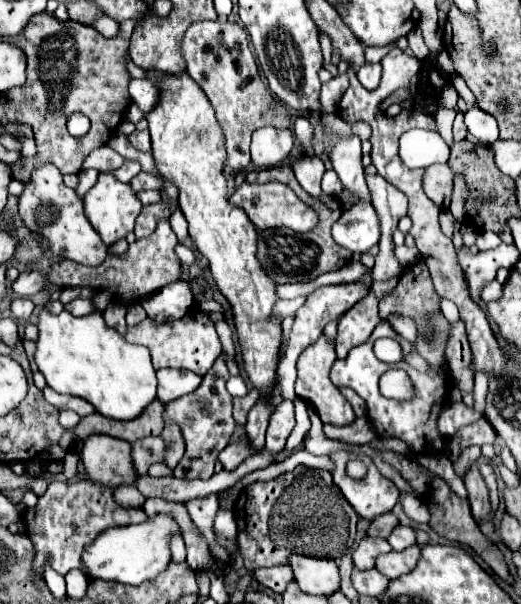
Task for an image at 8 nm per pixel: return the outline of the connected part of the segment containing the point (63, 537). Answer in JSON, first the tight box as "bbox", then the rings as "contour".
{"bbox":[23,480,147,576],"contour":[[[53,480],[47,488],[47,492],[39,498],[37,506],[35,506],[35,518],[23,518],[25,526],[27,526],[27,534],[29,538],[33,540],[35,544],[35,550],[37,550],[37,556],[35,556],[35,572],[37,574],[43,574],[43,568],[45,568],[45,562],[49,560],[51,556],[51,566],[61,574],[65,576],[69,570],[73,568],[79,568],[81,572],[87,574],[87,570],[83,570],[83,560],[81,560],[81,554],[83,554],[83,546],[87,546],[87,542],[93,542],[95,540],[95,534],[101,534],[103,530],[109,530],[109,528],[115,528],[115,526],[129,526],[129,524],[139,524],[147,520],[147,514],[141,510],[141,508],[121,508],[115,500],[113,500],[113,490],[111,488],[105,488],[101,484],[95,484],[91,480],[79,480],[79,482],[63,482],[63,480]]]}

